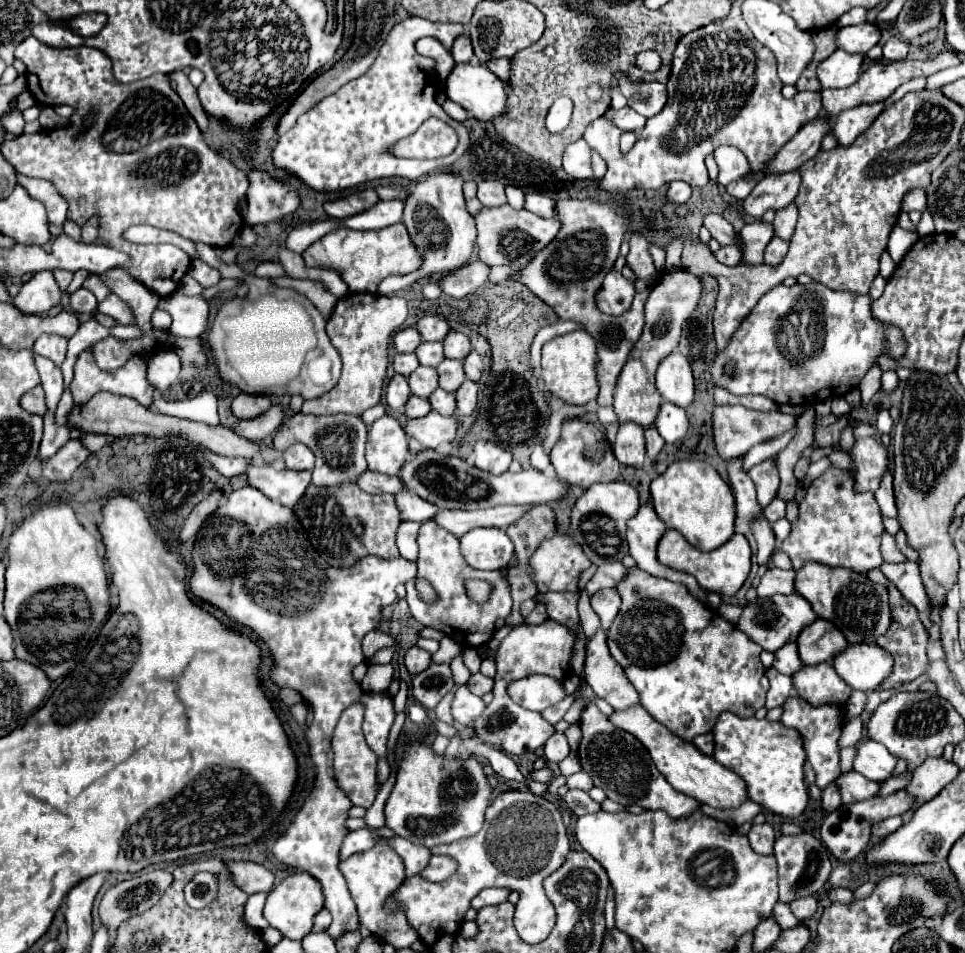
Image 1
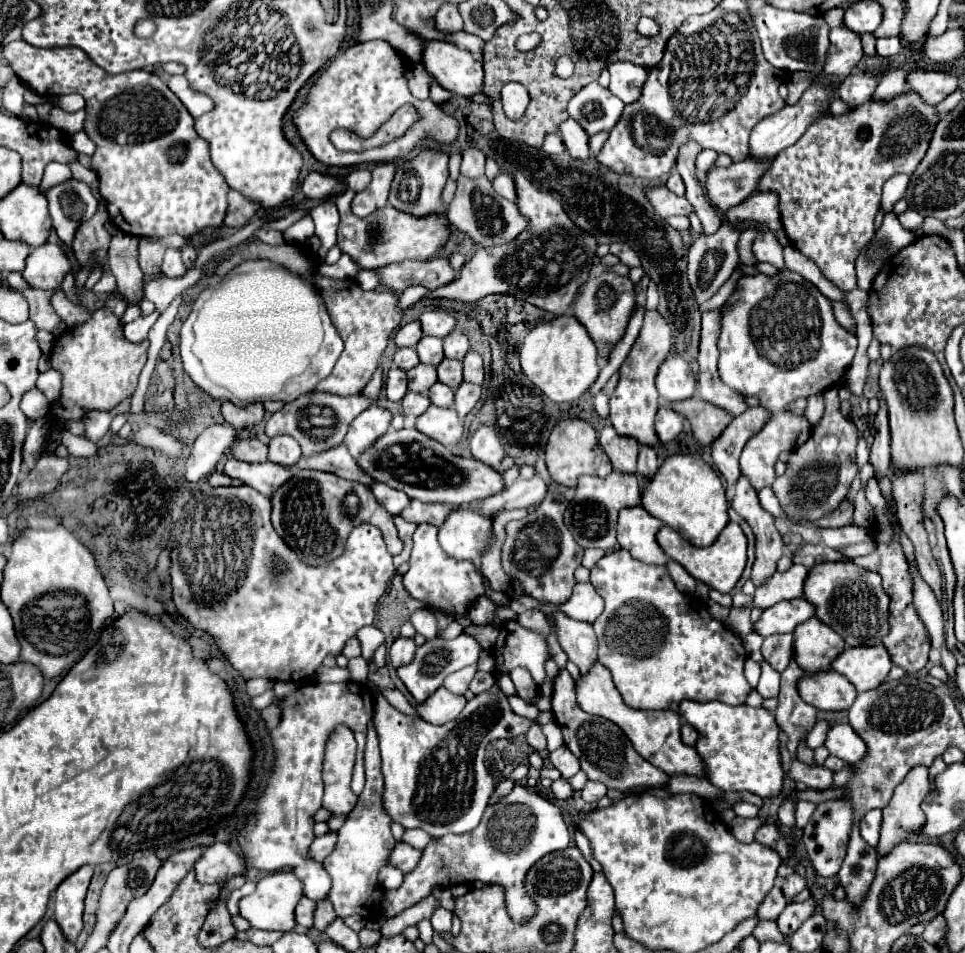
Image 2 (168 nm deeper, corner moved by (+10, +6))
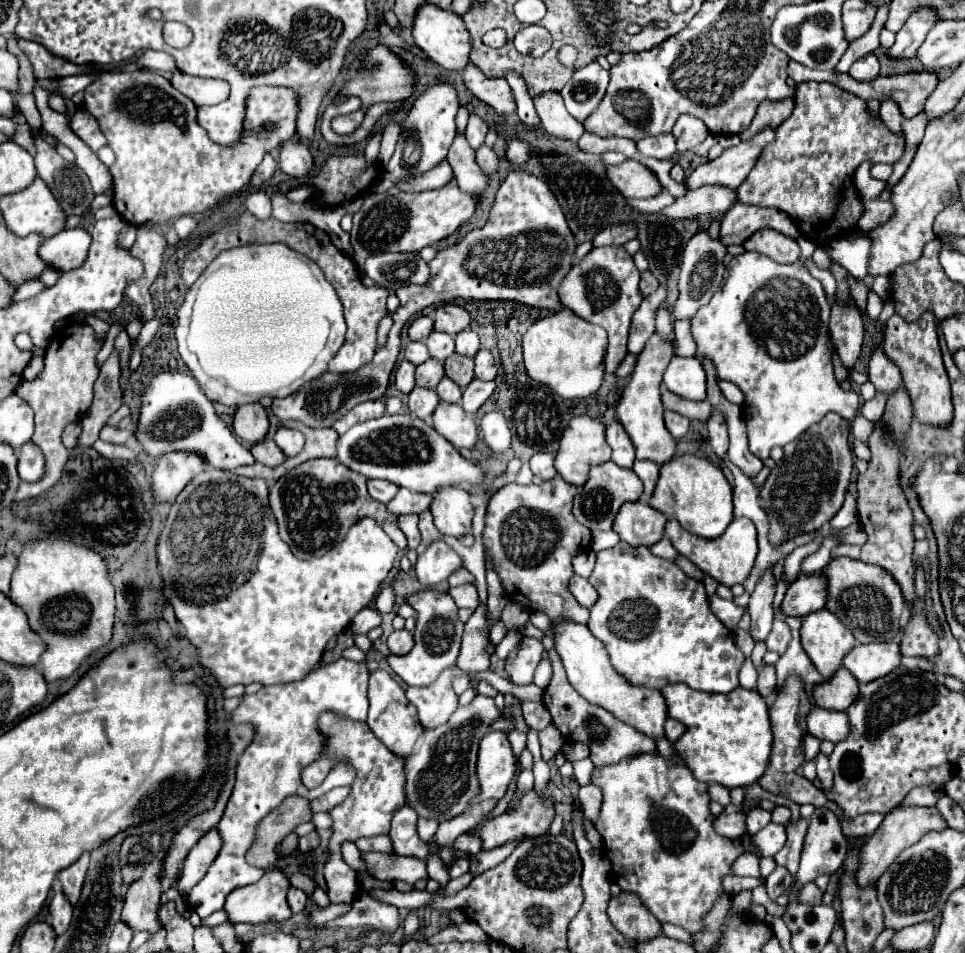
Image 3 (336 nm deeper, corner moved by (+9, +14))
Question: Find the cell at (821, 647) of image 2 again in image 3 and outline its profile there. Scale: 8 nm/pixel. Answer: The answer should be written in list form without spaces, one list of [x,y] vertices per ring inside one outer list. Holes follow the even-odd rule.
[[[828,609],[814,611],[802,619],[802,647],[824,679],[842,665],[842,657],[854,647],[854,635]]]

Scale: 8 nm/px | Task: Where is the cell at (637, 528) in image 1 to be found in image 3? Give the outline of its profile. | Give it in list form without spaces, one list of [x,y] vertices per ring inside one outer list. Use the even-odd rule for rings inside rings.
[[[634,501],[622,505],[612,529],[620,535],[622,541],[630,545],[652,547],[664,537],[664,525],[664,513],[658,513],[658,509],[650,507],[644,501]]]

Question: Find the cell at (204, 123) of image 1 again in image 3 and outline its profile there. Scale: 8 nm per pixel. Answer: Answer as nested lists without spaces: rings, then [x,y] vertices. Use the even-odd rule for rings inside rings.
[[[182,71],[172,73],[172,85],[180,93],[190,97],[196,105],[216,105],[216,103],[224,101],[230,93],[230,87],[226,81],[194,77],[194,75],[186,75]]]

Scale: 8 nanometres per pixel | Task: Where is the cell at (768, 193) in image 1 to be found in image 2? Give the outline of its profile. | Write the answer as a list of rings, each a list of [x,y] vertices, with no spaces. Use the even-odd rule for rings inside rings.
[[[763,191],[747,197],[741,205],[727,211],[727,221],[739,231],[749,227],[769,229],[773,233],[781,231],[781,217],[777,209],[777,195]]]

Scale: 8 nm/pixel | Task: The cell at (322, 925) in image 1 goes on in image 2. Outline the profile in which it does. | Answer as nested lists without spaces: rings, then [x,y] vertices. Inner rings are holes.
[[[301,897],[295,909],[295,921],[303,927],[313,927],[313,911],[315,911],[315,903],[307,897]]]

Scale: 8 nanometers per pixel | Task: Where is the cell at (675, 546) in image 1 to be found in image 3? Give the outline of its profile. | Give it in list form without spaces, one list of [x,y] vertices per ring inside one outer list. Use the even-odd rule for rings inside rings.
[[[670,519],[666,523],[666,537],[672,541],[674,549],[680,555],[690,559],[704,573],[712,575],[716,581],[720,581],[726,587],[732,587],[736,583],[744,583],[744,579],[748,577],[748,573],[750,573],[750,569],[754,565],[756,553],[758,553],[756,529],[754,529],[754,523],[750,519],[734,519],[732,525],[720,537],[716,537],[716,539],[702,539],[698,535],[692,535],[692,533],[684,531],[678,521]]]

